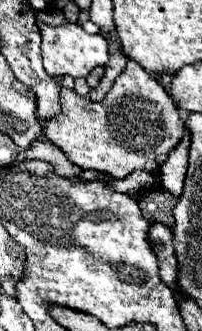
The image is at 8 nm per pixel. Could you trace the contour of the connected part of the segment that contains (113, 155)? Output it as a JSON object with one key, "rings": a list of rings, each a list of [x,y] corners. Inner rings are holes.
{"rings":[[[128,59],[126,69],[118,75],[110,93],[98,103],[94,103],[86,97],[80,97],[74,89],[62,87],[60,89],[60,113],[46,121],[44,135],[58,149],[62,149],[62,153],[66,153],[66,157],[72,163],[76,163],[78,167],[104,171],[104,173],[112,175],[114,179],[124,179],[134,169],[158,171],[160,165],[164,163],[168,151],[180,141],[184,131],[186,131],[184,121],[180,119],[178,109],[176,109],[172,97],[166,93],[166,89],[148,71],[144,71],[142,65]]]}

